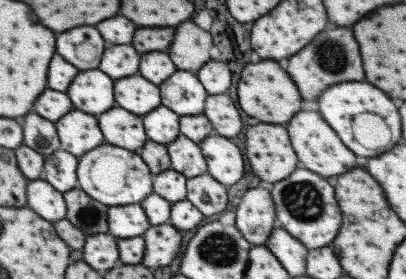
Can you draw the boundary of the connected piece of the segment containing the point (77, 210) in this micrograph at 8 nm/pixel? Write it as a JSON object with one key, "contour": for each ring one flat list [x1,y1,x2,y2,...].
{"contour":[[78,186,61,192,65,203,65,219,84,234,106,233,107,207,95,202]]}

